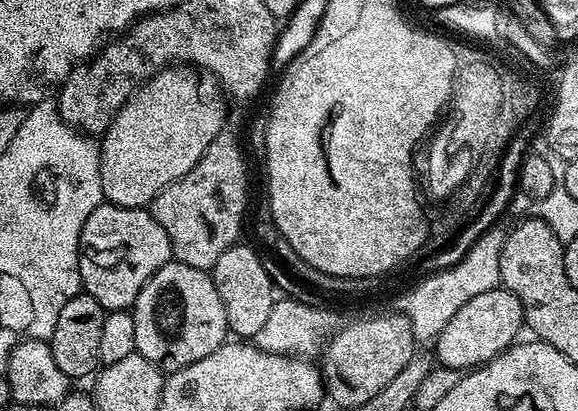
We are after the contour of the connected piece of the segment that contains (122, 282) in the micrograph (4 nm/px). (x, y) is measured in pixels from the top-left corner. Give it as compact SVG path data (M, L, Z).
M107 202L86 218L80 235L80 282L105 310L128 310L135 304L142 286L163 264L172 260L170 238L158 226L151 211L127 208Z

